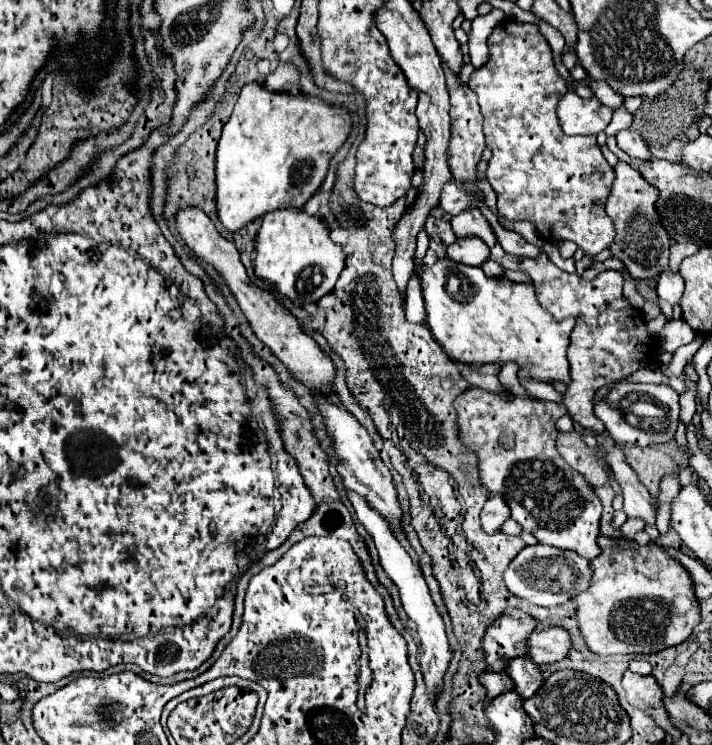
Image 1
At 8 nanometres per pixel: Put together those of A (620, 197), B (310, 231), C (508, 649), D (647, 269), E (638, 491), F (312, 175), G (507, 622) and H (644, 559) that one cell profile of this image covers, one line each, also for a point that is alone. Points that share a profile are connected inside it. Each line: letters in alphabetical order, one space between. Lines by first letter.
A D
B
C G
E
F
H

